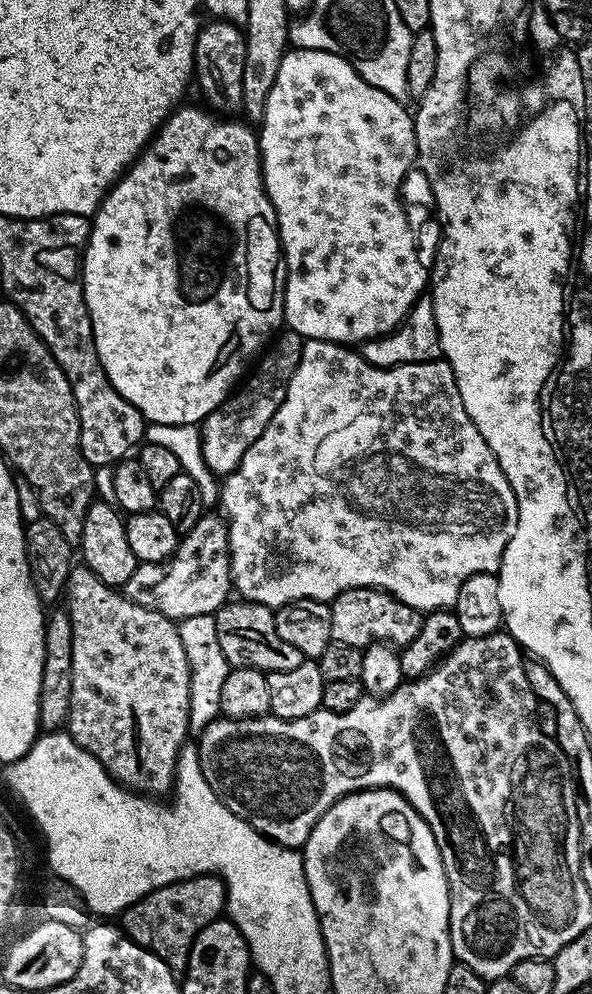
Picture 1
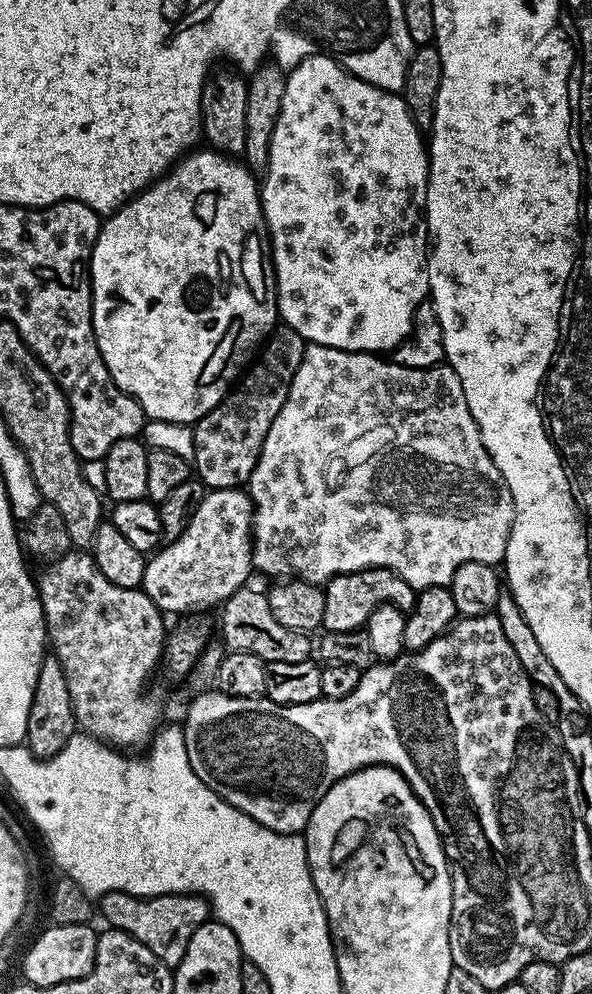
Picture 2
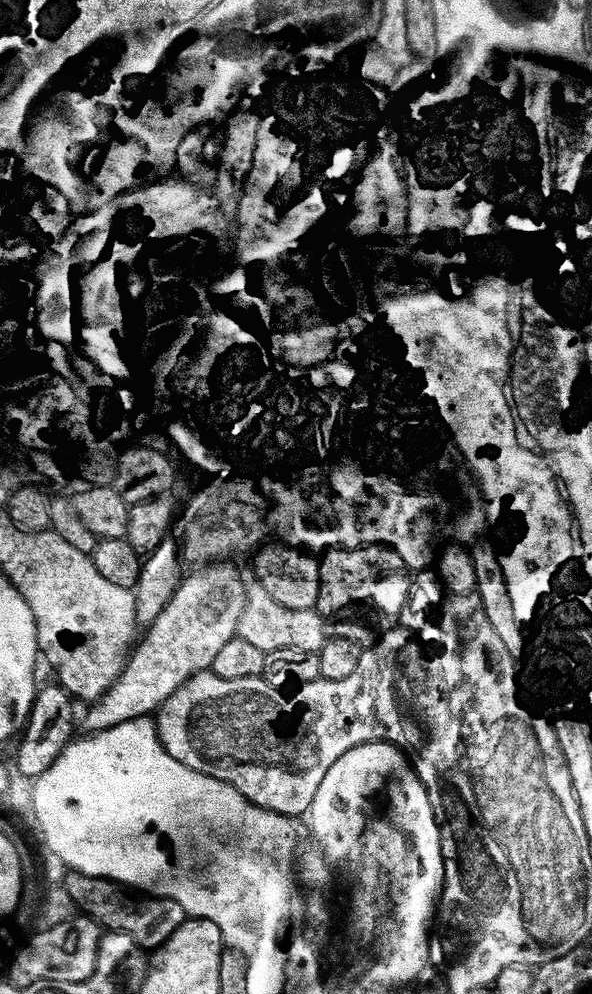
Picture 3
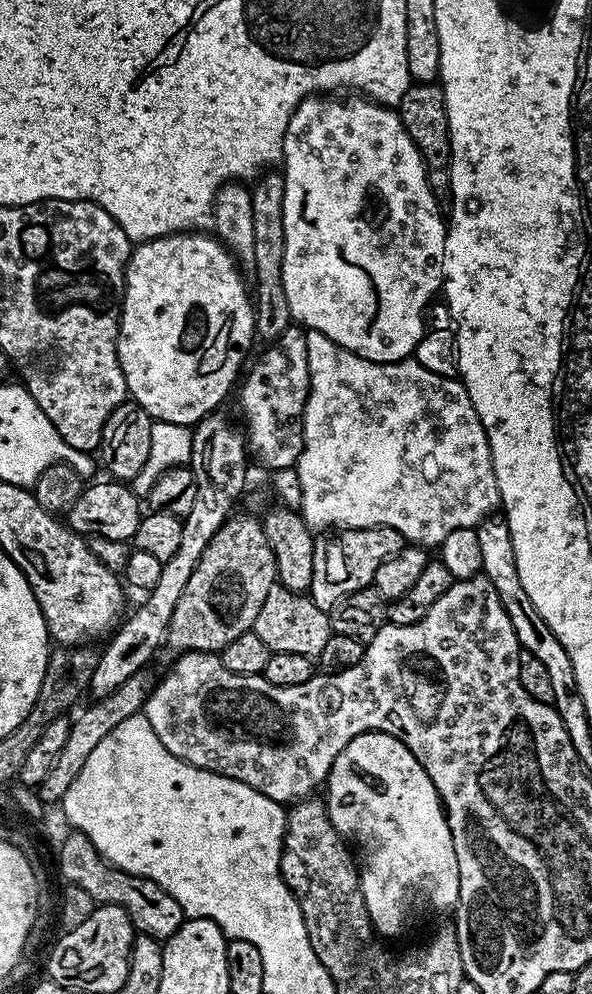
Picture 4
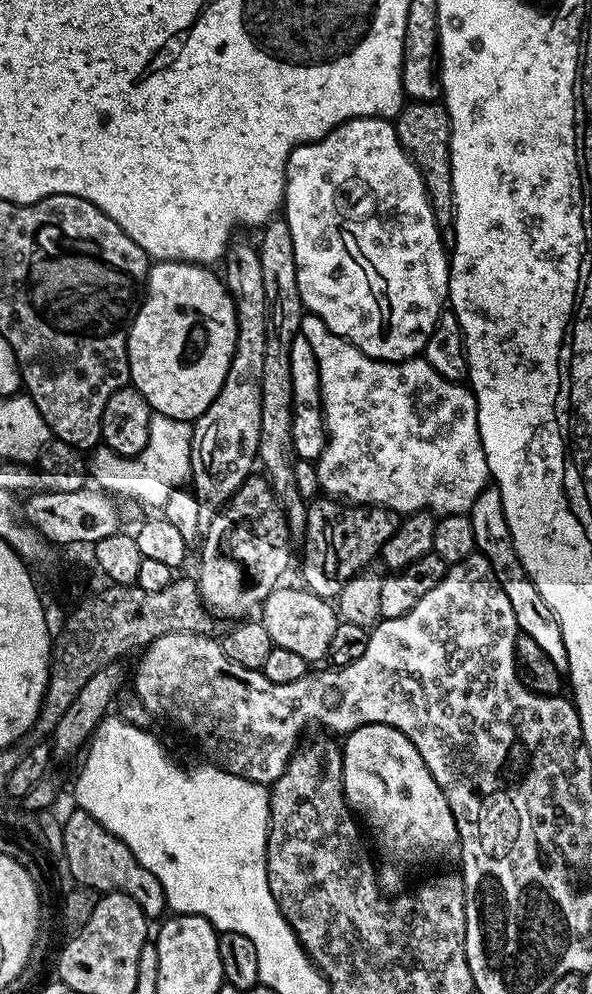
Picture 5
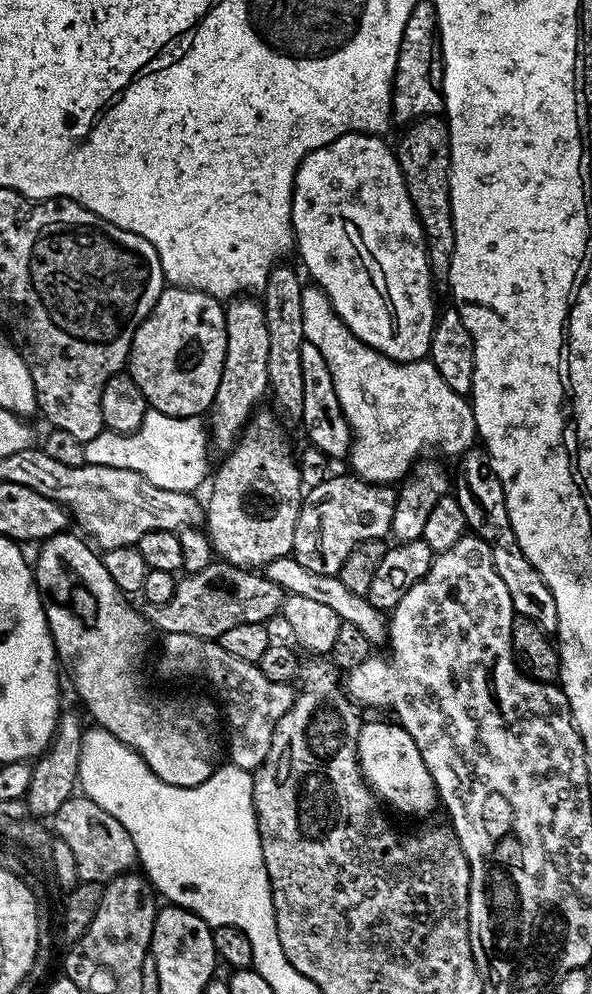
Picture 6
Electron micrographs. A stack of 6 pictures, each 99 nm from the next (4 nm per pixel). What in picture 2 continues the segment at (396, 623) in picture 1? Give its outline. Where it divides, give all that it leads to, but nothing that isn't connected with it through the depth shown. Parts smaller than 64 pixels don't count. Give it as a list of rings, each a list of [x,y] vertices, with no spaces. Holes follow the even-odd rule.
[[[367,568],[336,576],[323,585],[323,589],[326,602],[322,625],[324,632],[337,632],[338,630],[354,632],[363,629],[367,625],[370,614],[374,614],[374,610],[383,604],[392,604],[407,614],[414,606],[417,593],[417,589],[411,588],[405,580],[398,578],[398,574],[385,568]]]

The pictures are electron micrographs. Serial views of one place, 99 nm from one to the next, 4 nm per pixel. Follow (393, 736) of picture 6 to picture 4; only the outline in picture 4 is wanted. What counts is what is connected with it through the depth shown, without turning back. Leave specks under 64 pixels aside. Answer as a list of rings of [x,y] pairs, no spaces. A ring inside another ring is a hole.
[[[385,732],[358,734],[332,764],[328,771],[327,788],[328,820],[349,845],[355,846],[362,898],[373,929],[381,937],[398,935],[404,923],[411,918],[412,911],[423,904],[440,912],[447,908],[448,911],[455,909],[460,900],[458,858],[454,854],[454,838],[444,805],[440,803],[434,782],[430,782],[430,774],[426,774],[418,758],[410,754],[401,740]]]

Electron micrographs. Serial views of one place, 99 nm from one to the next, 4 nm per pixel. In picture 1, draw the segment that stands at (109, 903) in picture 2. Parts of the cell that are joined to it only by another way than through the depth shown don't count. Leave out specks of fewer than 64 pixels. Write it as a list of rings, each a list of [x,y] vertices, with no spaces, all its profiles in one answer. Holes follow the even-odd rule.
[[[191,876],[188,880],[179,880],[173,884],[156,888],[150,895],[142,897],[129,908],[125,908],[122,913],[122,919],[124,919],[122,927],[135,944],[150,950],[150,954],[154,954],[158,958],[162,958],[162,962],[166,962],[166,966],[171,972],[180,974],[188,966],[194,938],[198,938],[198,934],[210,922],[221,919],[227,903],[228,895],[219,876]]]

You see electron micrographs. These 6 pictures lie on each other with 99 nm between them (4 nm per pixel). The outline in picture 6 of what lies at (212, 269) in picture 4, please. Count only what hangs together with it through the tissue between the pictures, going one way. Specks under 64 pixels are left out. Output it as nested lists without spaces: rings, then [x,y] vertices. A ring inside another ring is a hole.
[[[168,286],[158,298],[154,310],[150,310],[150,314],[138,326],[126,368],[155,411],[167,416],[203,417],[211,409],[218,382],[222,378],[222,362],[226,358],[224,310],[225,305],[208,292]]]

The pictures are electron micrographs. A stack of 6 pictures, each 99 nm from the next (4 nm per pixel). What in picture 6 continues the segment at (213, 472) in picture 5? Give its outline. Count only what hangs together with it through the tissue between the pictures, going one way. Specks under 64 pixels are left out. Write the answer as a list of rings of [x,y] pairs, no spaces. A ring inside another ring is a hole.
[[[241,294],[227,301],[224,317],[226,358],[222,362],[222,378],[206,420],[211,447],[215,451],[217,448],[220,454],[226,454],[233,448],[244,427],[261,407],[260,399],[269,395],[266,361],[270,355],[270,330],[266,330],[263,303],[251,295]]]

